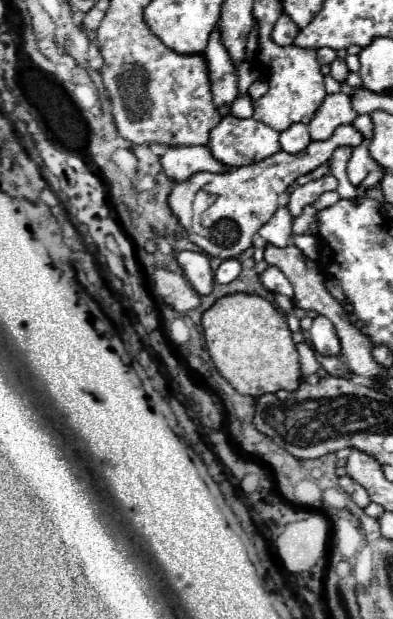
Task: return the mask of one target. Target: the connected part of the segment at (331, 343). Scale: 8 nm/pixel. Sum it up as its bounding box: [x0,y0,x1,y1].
[310,316,340,356]

